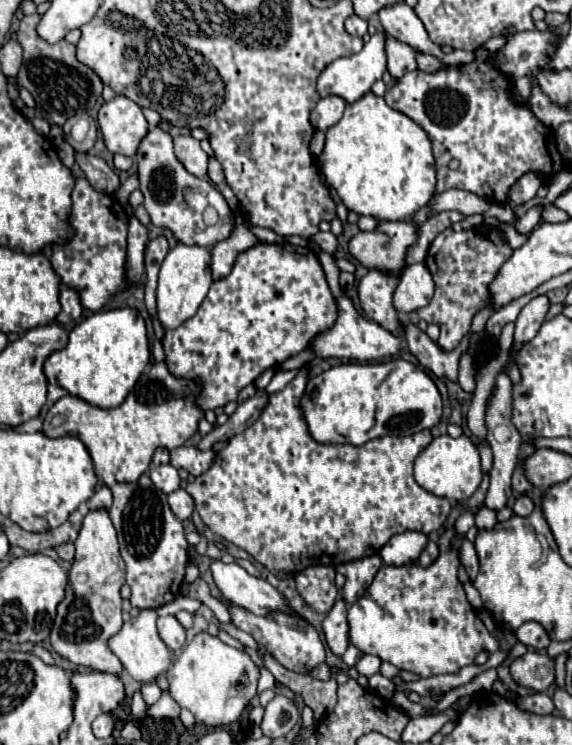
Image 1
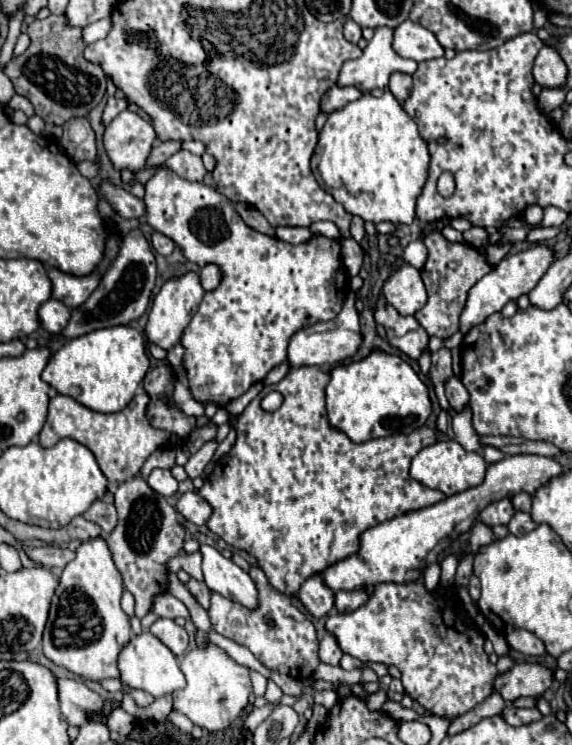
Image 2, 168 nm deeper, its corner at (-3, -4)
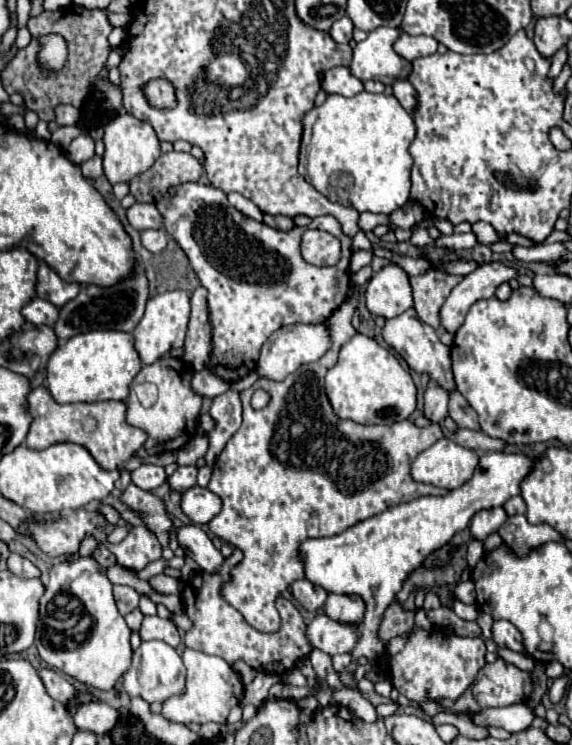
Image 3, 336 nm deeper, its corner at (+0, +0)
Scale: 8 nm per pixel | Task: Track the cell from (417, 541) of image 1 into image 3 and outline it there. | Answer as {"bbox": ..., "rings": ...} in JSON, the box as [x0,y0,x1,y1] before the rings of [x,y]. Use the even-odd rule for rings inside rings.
{"bbox":[300,453,532,669],"rings":[[[522,453],[482,455],[474,477],[444,497],[418,497],[360,521],[340,535],[306,539],[300,543],[304,573],[312,585],[318,585],[328,593],[350,591],[360,595],[366,603],[366,621],[360,625],[360,639],[352,651],[352,665],[348,669],[356,667],[358,657],[378,655],[382,653],[382,647],[386,647],[378,637],[378,627],[386,607],[392,603],[406,577],[416,571],[434,549],[446,545],[458,531],[466,529],[474,513],[502,507],[510,497],[518,495],[520,481],[530,473],[530,469],[532,459]]]}

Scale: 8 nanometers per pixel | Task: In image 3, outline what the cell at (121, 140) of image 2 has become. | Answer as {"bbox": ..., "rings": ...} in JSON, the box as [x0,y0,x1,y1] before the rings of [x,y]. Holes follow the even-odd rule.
{"bbox":[104,113,160,185],"rings":[[[120,113],[114,119],[110,119],[110,123],[104,129],[104,145],[106,145],[104,175],[108,177],[108,181],[112,185],[128,183],[136,175],[148,171],[160,155],[160,141],[158,141],[152,125],[138,121],[136,117],[130,117],[128,113]]]}

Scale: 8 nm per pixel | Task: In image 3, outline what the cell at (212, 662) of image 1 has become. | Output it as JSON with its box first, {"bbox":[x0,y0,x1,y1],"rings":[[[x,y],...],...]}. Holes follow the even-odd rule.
{"bbox":[162,649,244,725],"rings":[[[186,649],[182,653],[182,659],[184,659],[184,665],[188,669],[186,693],[182,697],[166,699],[164,707],[162,707],[162,715],[168,721],[180,723],[180,725],[208,723],[208,721],[226,723],[230,709],[240,703],[242,691],[244,691],[242,681],[236,675],[236,671],[222,657],[214,657],[214,655],[208,655],[202,651],[194,651],[194,649]]]}

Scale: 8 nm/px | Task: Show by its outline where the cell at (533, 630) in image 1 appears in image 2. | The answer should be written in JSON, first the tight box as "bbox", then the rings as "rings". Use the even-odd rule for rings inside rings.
{"bbox":[507,629,545,655],"rings":[[[515,629],[513,633],[509,633],[507,643],[525,655],[545,655],[543,641],[525,629]]]}

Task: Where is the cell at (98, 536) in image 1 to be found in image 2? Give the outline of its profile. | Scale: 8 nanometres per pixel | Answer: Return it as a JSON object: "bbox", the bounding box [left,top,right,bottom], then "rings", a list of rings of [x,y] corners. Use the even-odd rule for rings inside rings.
{"bbox":[43,537,129,681],"rings":[[[103,537],[79,545],[77,557],[63,569],[55,591],[47,629],[43,633],[43,653],[55,665],[61,665],[91,681],[119,677],[117,653],[129,641],[129,617],[121,609],[123,577],[113,561]]]}

